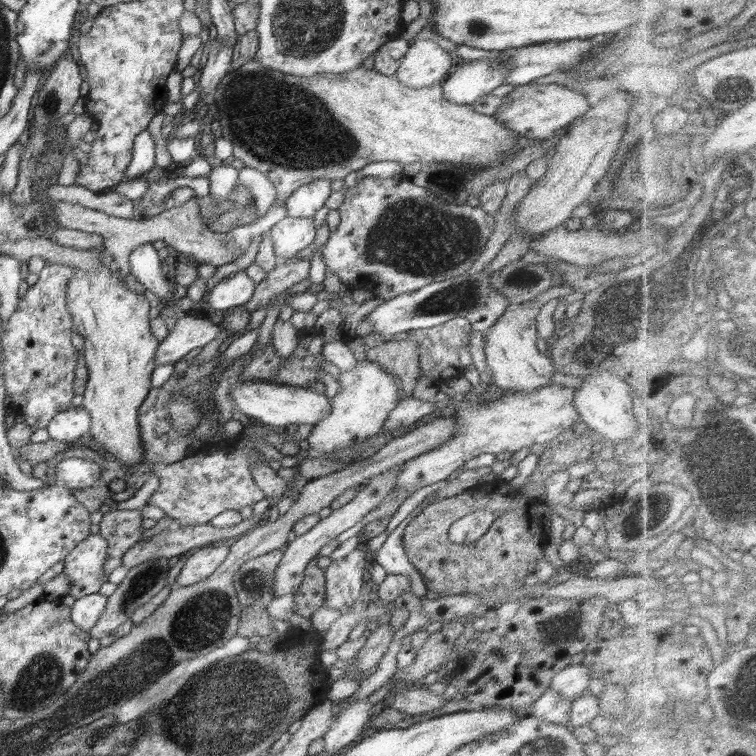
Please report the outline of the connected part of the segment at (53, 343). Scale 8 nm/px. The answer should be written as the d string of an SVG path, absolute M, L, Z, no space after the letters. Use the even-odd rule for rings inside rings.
M46 263L39 279L19 299L14 313L1 326L3 386L10 396L9 407L24 416L32 429L46 428L59 412L72 407L73 383L78 351L71 343L74 324L66 302L66 287L76 269Z

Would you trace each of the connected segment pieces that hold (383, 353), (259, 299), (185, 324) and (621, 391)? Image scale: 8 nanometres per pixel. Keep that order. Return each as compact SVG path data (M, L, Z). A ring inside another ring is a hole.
M392 340L366 350L366 358L399 379L400 400L410 397L420 375L416 341Z
M289 258L279 261L272 272L264 275L255 288L252 298L246 302L245 308L251 313L259 308L266 308L270 301L286 291L290 286L302 282L309 277L310 259Z
M183 313L176 317L172 332L160 342L154 364L173 364L184 358L194 348L202 348L212 342L222 331L222 326L201 316Z
M596 368L592 374L582 378L582 385L575 389L573 404L581 420L598 436L606 436L610 442L618 444L630 438L636 430L636 418L632 416L632 388L614 376L608 368Z

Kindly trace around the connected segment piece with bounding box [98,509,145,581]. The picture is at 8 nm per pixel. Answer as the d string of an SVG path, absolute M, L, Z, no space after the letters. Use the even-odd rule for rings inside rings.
M111 509L103 514L98 534L108 543L106 562L104 562L107 581L110 573L122 565L124 553L142 538L145 531L142 519L141 509Z

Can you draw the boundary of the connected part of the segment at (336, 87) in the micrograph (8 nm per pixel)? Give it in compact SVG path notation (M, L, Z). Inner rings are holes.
M251 59L236 70L231 68L229 72L224 75L222 81L216 85L216 89L211 95L214 97L212 110L220 116L222 138L226 138L232 142L233 157L242 161L247 168L254 168L261 174L264 174L264 176L272 182L276 190L275 201L278 200L281 204L287 204L289 196L306 184L311 184L316 180L344 180L350 173L361 170L364 166L372 164L372 162L394 162L402 165L415 162L422 162L422 165L431 164L432 162L450 162L457 166L466 165L478 166L478 168L491 168L491 166L495 166L495 164L501 164L507 156L511 156L513 153L513 150L511 150L512 146L515 141L520 138L520 136L516 135L512 130L506 129L505 125L497 122L493 116L479 114L472 109L471 105L458 105L445 100L441 82L416 89L404 85L402 81L398 80L395 74L386 76L374 69L368 69L362 66L347 73L322 73L312 77L302 77L267 69L266 67L262 67L262 63Z

